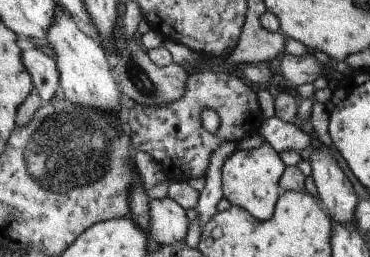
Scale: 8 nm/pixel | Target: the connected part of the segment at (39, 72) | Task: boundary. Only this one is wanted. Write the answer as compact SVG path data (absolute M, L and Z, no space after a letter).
M31 44L24 48L23 60L26 69L33 77L34 91L44 102L49 102L55 94L59 93L57 88L60 85L60 74L55 60Z

